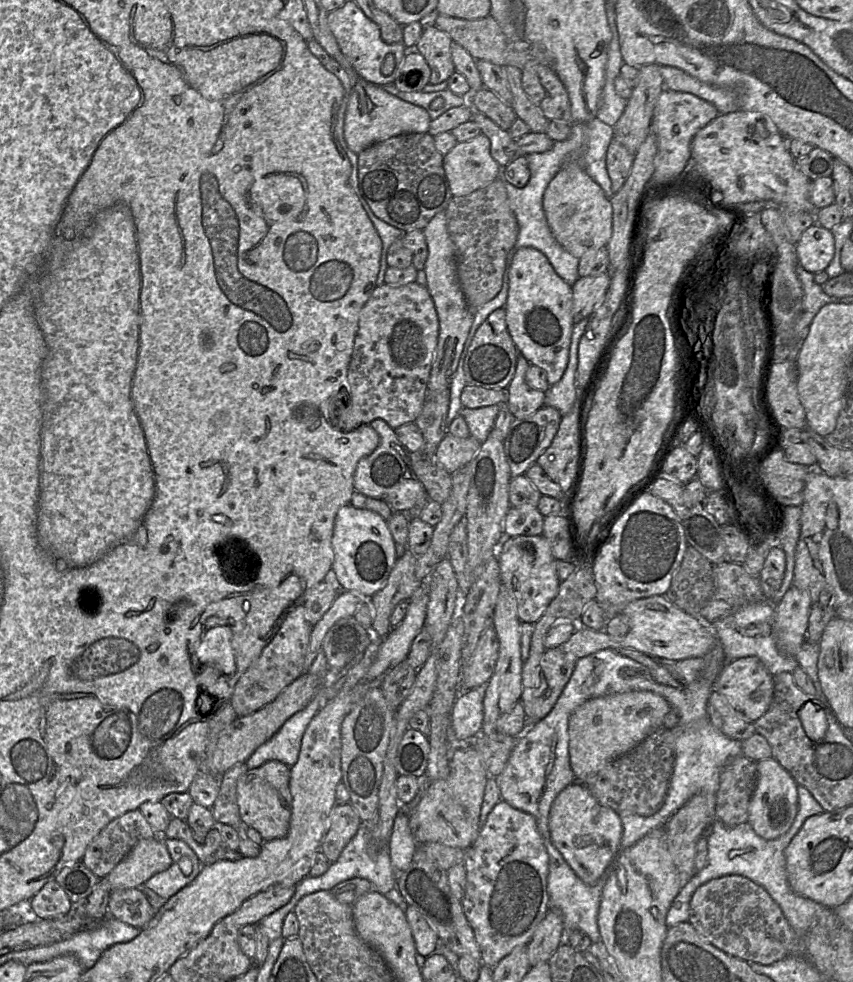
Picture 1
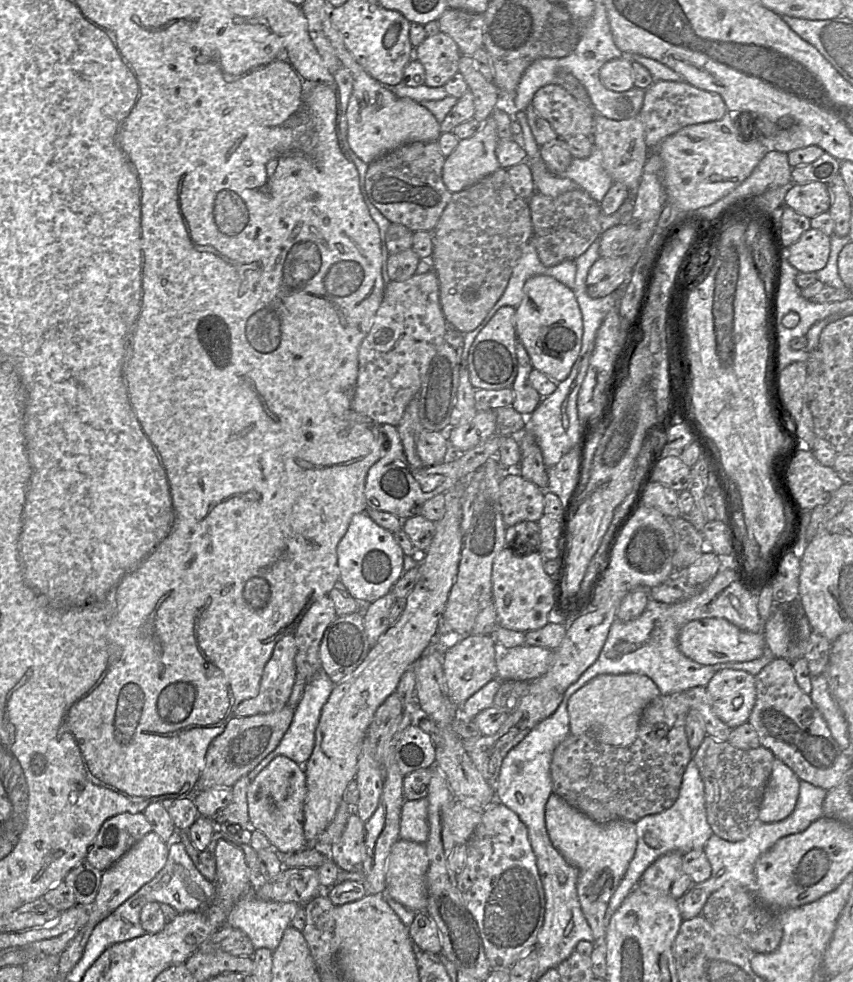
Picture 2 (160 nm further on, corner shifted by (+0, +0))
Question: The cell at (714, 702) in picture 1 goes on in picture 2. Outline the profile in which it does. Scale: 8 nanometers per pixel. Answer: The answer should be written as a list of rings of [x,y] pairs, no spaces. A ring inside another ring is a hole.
[[[696,686],[669,695],[660,694],[642,711],[637,736],[628,747],[601,743],[588,734],[568,734],[552,755],[550,774],[553,793],[599,823],[616,819],[635,822],[646,815],[658,814],[670,808],[679,795],[684,770],[694,752],[688,745],[685,733],[686,716],[690,710],[697,710],[702,716],[706,735],[719,741],[728,740],[732,729],[712,711],[705,687]]]

